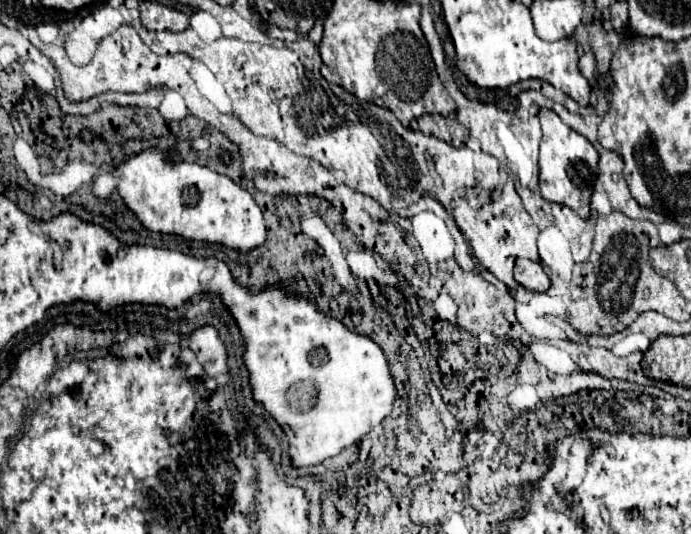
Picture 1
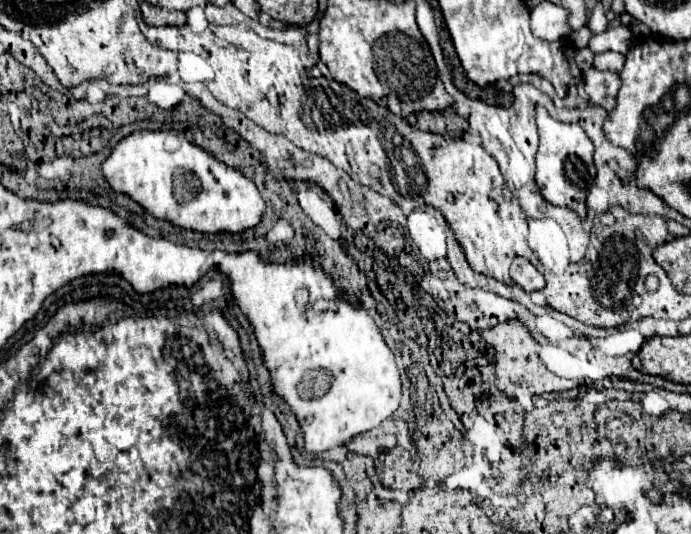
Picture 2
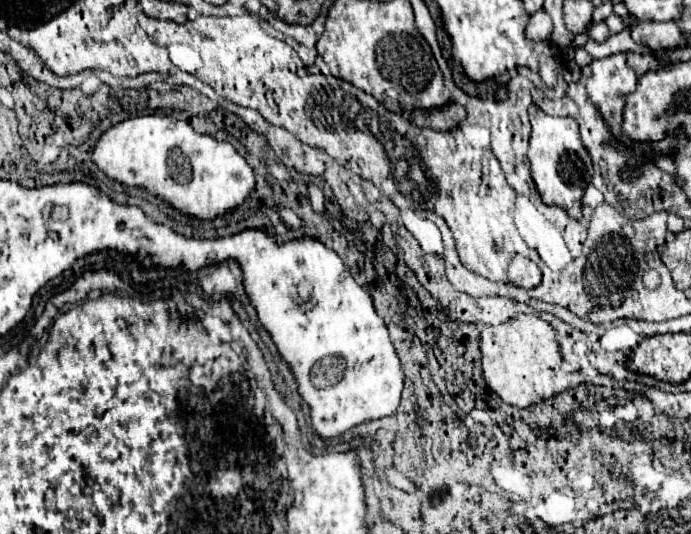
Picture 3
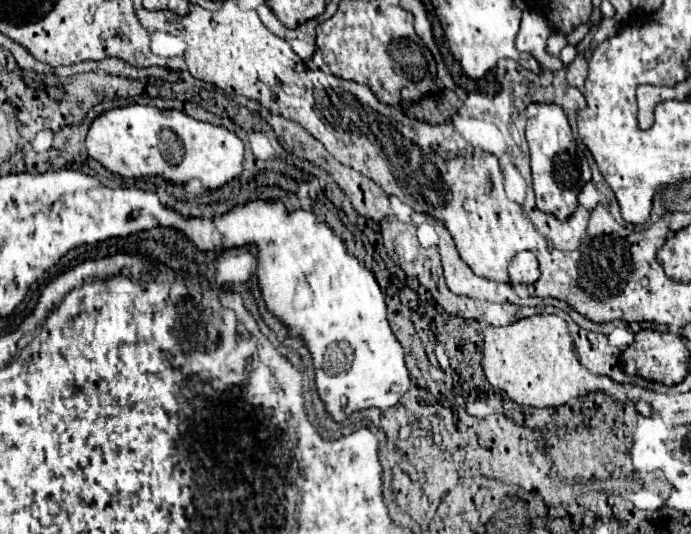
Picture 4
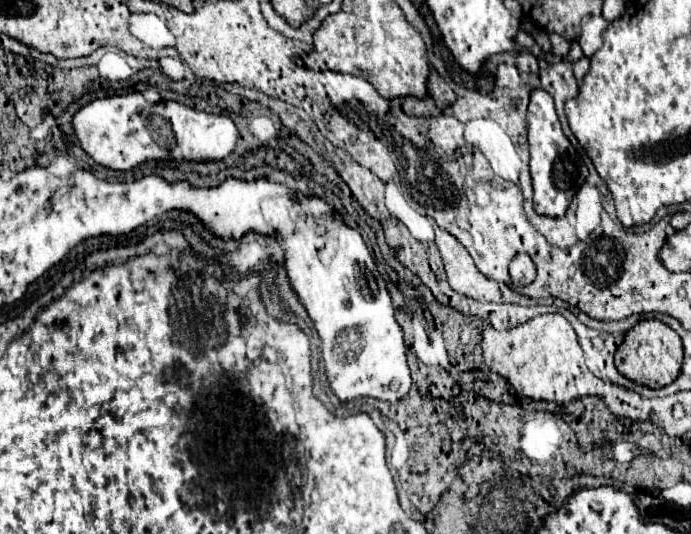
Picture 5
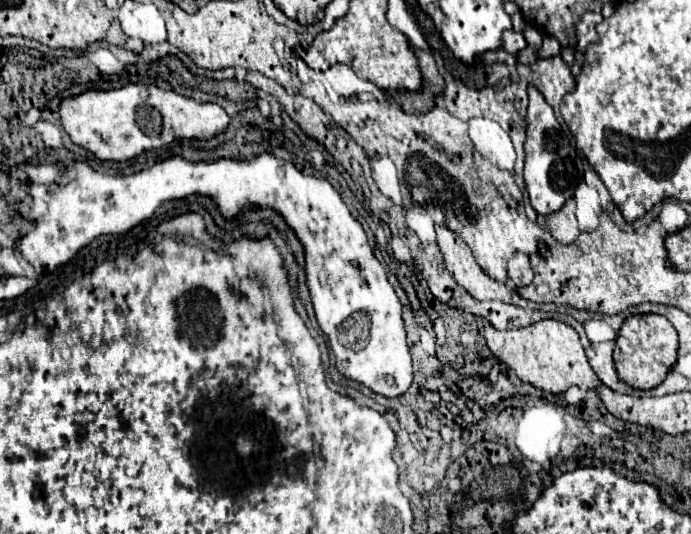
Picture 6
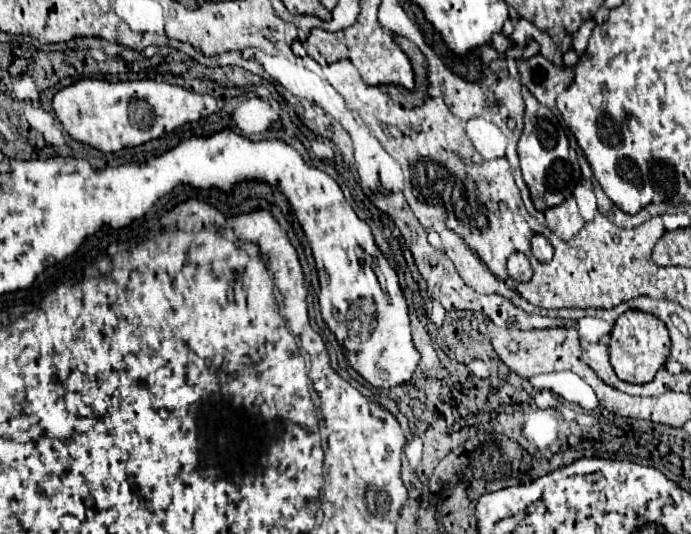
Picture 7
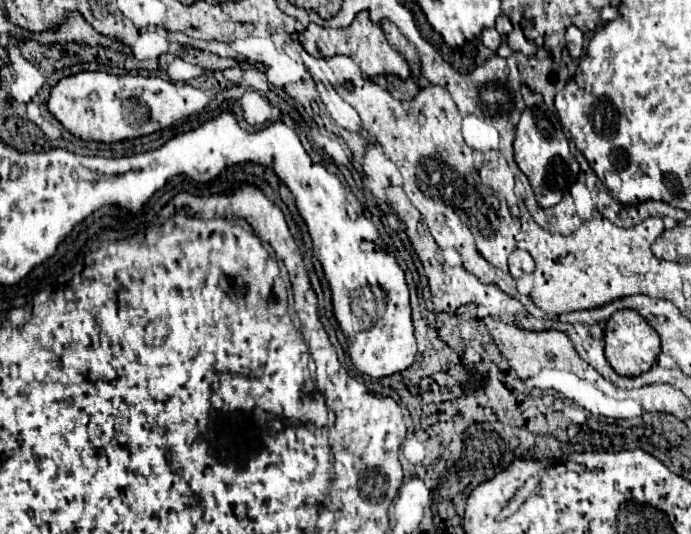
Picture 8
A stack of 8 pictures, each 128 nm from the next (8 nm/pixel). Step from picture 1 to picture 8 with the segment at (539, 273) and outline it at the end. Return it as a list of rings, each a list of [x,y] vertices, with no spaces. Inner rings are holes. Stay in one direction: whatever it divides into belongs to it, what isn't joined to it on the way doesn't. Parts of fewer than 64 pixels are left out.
[[[514,250],[508,258],[508,266],[510,266],[510,274],[518,280],[524,274],[532,274],[534,272],[534,260],[528,252],[524,250]]]

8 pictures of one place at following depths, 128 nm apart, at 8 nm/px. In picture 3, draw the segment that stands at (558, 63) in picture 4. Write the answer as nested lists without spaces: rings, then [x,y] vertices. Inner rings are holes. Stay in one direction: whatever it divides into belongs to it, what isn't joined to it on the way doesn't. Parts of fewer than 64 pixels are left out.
[[[542,8],[536,14],[530,16],[528,28],[526,28],[526,36],[530,40],[550,40],[552,34],[552,18],[550,14]]]

